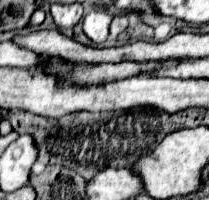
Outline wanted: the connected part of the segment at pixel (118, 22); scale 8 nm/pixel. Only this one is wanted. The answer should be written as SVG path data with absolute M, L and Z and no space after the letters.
M114 16L110 24L109 38L116 39L120 33L127 29L129 25L129 19L127 16Z

